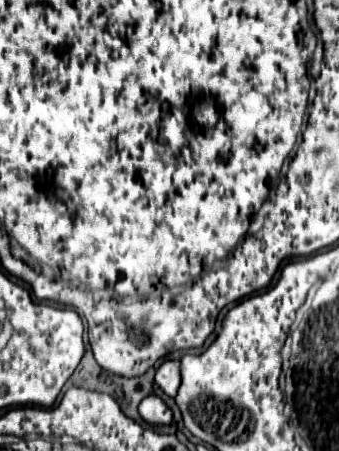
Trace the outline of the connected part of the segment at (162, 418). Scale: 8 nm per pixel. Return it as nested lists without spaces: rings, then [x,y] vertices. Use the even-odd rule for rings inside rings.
[[[150,393],[148,397],[144,397],[138,405],[138,413],[146,423],[154,423],[154,425],[168,425],[172,421],[172,411],[166,407],[166,403]]]

